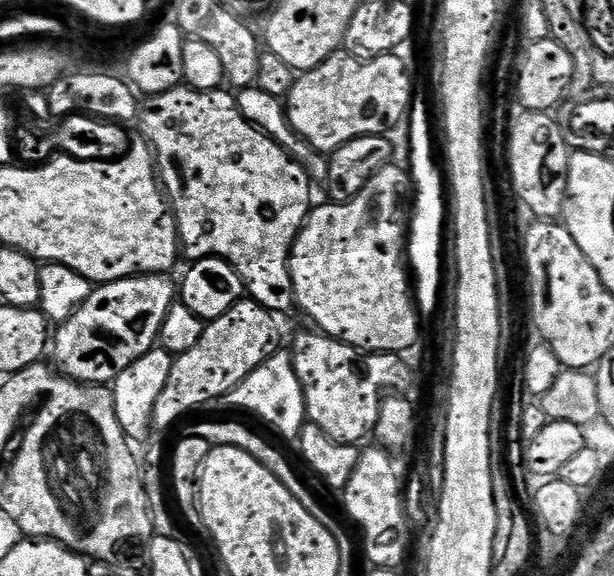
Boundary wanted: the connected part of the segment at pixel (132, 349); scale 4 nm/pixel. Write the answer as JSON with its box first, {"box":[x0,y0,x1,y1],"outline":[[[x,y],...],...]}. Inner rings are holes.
{"box":[52,274,178,386],"outline":[[[161,274],[97,285],[86,302],[55,331],[52,354],[59,371],[80,383],[104,386],[113,383],[138,358],[148,356],[151,348],[157,347],[166,310],[178,300],[177,285],[168,279]]]}

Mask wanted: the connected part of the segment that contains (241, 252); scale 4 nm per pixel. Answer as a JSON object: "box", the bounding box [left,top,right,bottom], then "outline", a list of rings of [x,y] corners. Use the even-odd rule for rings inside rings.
{"box":[138,86,314,314],"outline":[[[181,86],[165,92],[162,96],[149,96],[143,101],[138,112],[138,125],[140,124],[139,135],[147,140],[149,148],[154,153],[154,163],[158,169],[158,179],[166,193],[167,199],[174,205],[174,215],[176,218],[176,235],[180,238],[180,246],[183,255],[189,261],[205,260],[208,256],[217,256],[220,260],[225,260],[237,274],[244,284],[244,291],[253,300],[268,309],[273,314],[293,311],[296,295],[292,289],[292,275],[288,269],[288,259],[292,256],[292,247],[296,241],[296,235],[304,229],[304,223],[308,221],[308,213],[314,207],[312,201],[312,187],[314,181],[308,172],[291,152],[285,150],[281,144],[276,144],[264,132],[260,132],[242,118],[242,114],[236,105],[236,97],[231,91],[217,90],[214,92],[199,92],[187,86]]]}

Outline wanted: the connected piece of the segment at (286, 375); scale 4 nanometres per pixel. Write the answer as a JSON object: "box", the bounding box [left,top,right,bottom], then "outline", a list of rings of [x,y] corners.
{"box":[210,350,308,441],"outline":[[[288,350],[273,352],[270,359],[262,362],[234,390],[214,398],[210,405],[211,411],[228,414],[231,408],[241,408],[244,412],[253,412],[260,420],[265,420],[274,431],[286,439],[295,441],[304,430],[308,411],[304,401],[302,382],[294,370],[292,353]]]}

